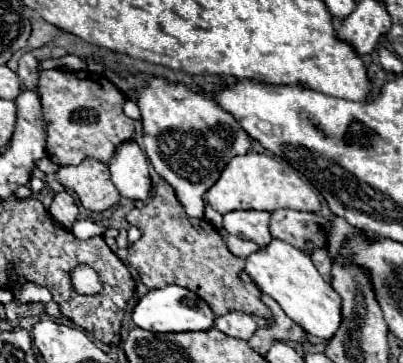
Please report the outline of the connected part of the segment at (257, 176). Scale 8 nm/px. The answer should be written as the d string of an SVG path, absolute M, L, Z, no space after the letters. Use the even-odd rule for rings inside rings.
M247 153L233 157L215 181L215 185L207 191L205 201L221 215L237 209L319 211L321 207L317 191L307 177L295 171L295 167L291 167L287 161L279 161L265 153Z

